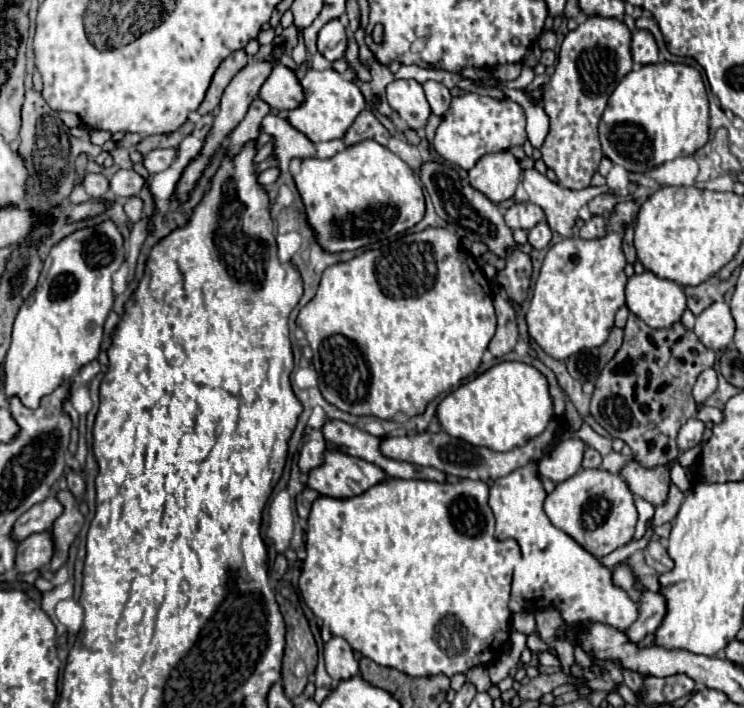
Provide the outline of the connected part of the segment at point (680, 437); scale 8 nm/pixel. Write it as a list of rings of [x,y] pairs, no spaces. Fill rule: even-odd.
[[[690,418],[684,426],[682,426],[677,435],[677,446],[680,452],[698,446],[702,440],[705,431],[705,424],[698,418]]]

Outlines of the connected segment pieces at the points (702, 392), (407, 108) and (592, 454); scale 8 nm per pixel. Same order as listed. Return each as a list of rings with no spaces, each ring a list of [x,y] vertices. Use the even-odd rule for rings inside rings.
[[[708,368],[706,372],[702,372],[702,374],[698,376],[698,380],[696,380],[696,384],[694,384],[694,390],[692,390],[694,400],[696,400],[698,404],[702,404],[710,394],[714,394],[716,386],[718,386],[718,372],[716,372],[714,368]]]
[[[394,80],[386,86],[388,104],[392,110],[400,114],[400,118],[412,128],[420,130],[426,126],[430,112],[430,104],[424,96],[422,86],[416,80]]]
[[[586,448],[584,460],[582,460],[582,468],[600,468],[600,466],[602,466],[602,456],[596,450]]]

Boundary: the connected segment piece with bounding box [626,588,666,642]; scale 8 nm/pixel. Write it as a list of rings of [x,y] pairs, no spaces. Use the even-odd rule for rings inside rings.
[[[640,588],[638,612],[640,612],[638,620],[626,630],[626,636],[630,636],[630,640],[634,640],[634,642],[640,642],[646,634],[652,634],[660,626],[664,614],[666,614],[664,598],[660,594]]]

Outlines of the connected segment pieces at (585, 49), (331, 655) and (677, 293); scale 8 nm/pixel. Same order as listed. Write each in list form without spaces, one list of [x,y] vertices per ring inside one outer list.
[[[590,16],[586,18],[576,30],[568,32],[562,46],[560,56],[554,74],[550,76],[550,82],[544,88],[542,94],[542,106],[546,114],[550,116],[550,134],[546,136],[546,142],[542,146],[542,160],[554,174],[558,176],[558,182],[564,188],[588,188],[592,176],[598,172],[598,164],[602,160],[602,148],[598,140],[598,122],[602,118],[602,112],[608,104],[610,92],[622,82],[622,78],[632,70],[632,56],[630,56],[630,30],[624,26],[624,22],[616,18],[600,18]]]
[[[332,638],[324,646],[324,658],[326,658],[326,672],[334,682],[350,680],[350,676],[356,676],[360,672],[354,650],[344,638]]]
[[[652,272],[634,274],[626,284],[626,306],[650,328],[670,328],[686,310],[684,288]]]

